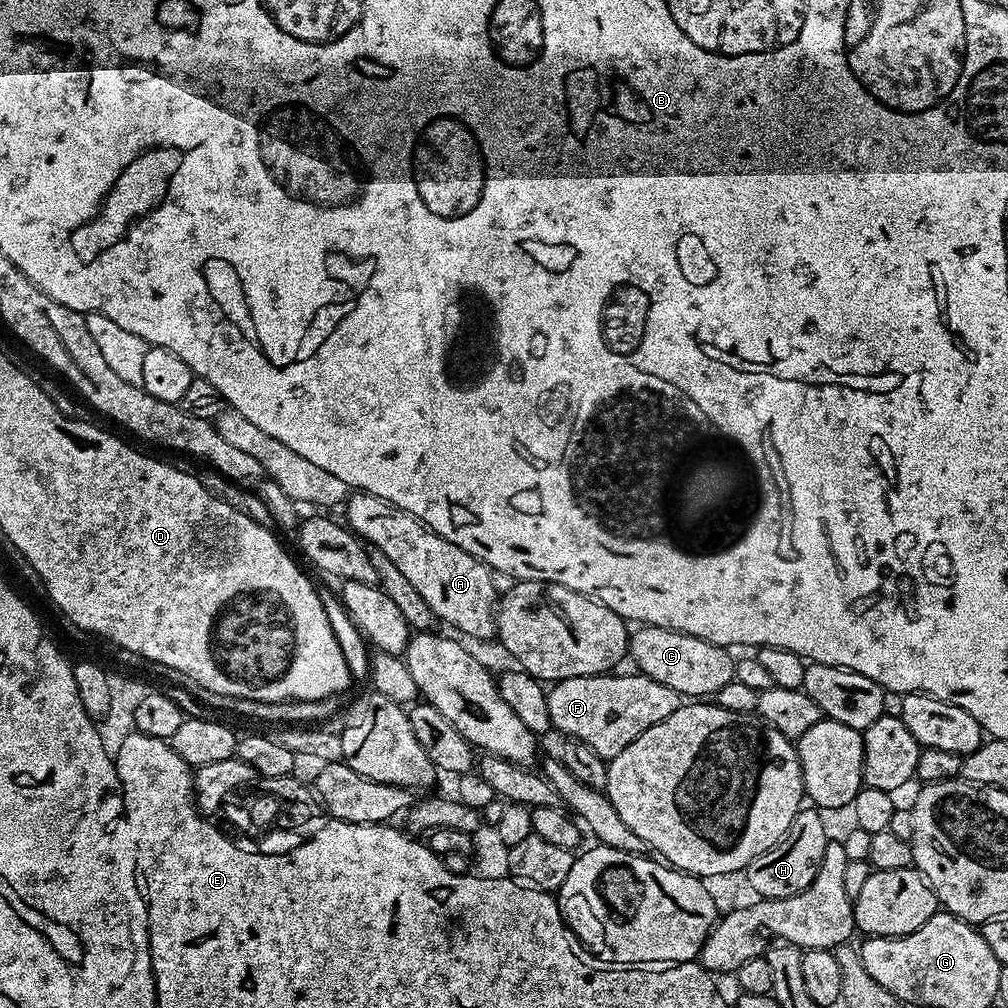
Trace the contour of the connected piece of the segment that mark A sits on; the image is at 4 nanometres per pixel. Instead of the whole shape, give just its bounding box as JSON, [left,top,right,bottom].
[342,490,498,640]

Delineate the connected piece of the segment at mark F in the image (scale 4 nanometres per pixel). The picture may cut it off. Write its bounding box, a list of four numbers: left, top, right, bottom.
[547,674,682,761]

